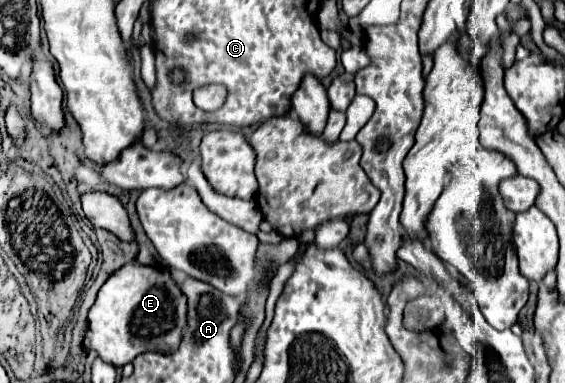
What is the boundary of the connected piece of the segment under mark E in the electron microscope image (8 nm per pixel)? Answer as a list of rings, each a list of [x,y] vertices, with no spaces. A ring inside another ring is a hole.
[[[131,261],[117,269],[99,289],[97,301],[89,309],[85,339],[89,347],[113,367],[131,363],[137,355],[157,349],[171,353],[177,349],[181,331],[187,325],[187,297],[167,271]]]

